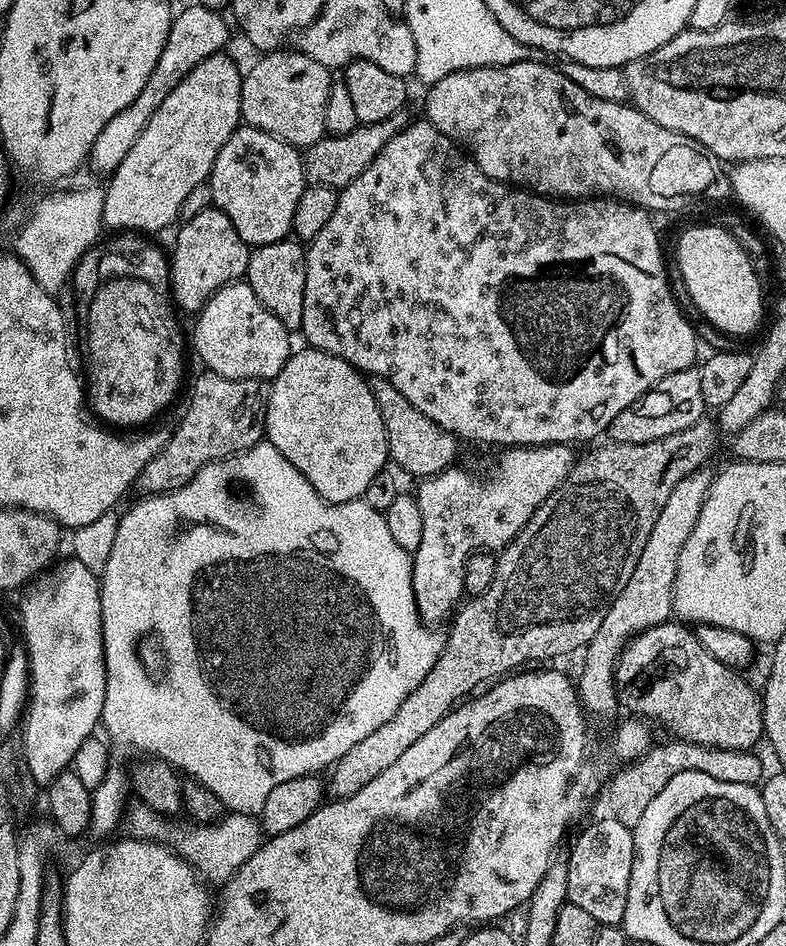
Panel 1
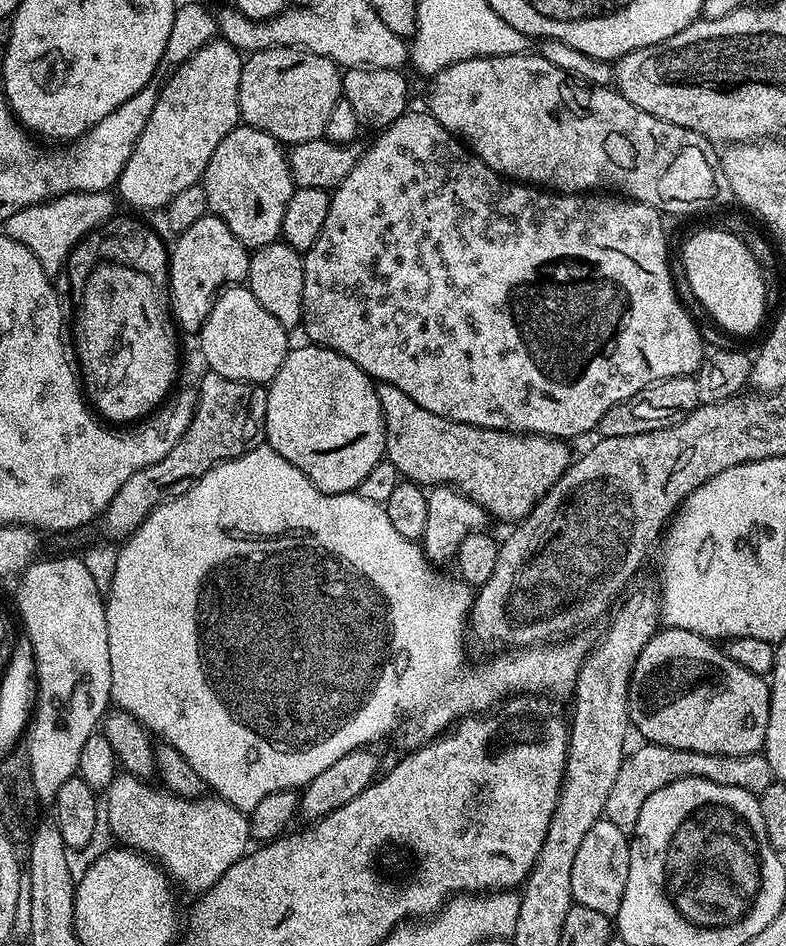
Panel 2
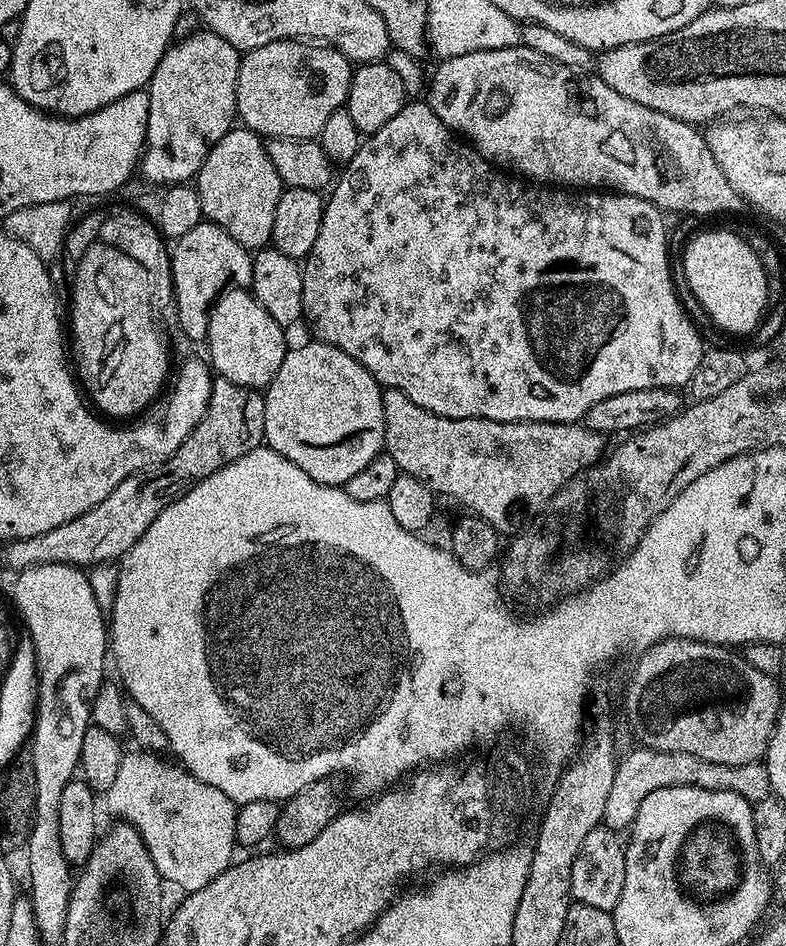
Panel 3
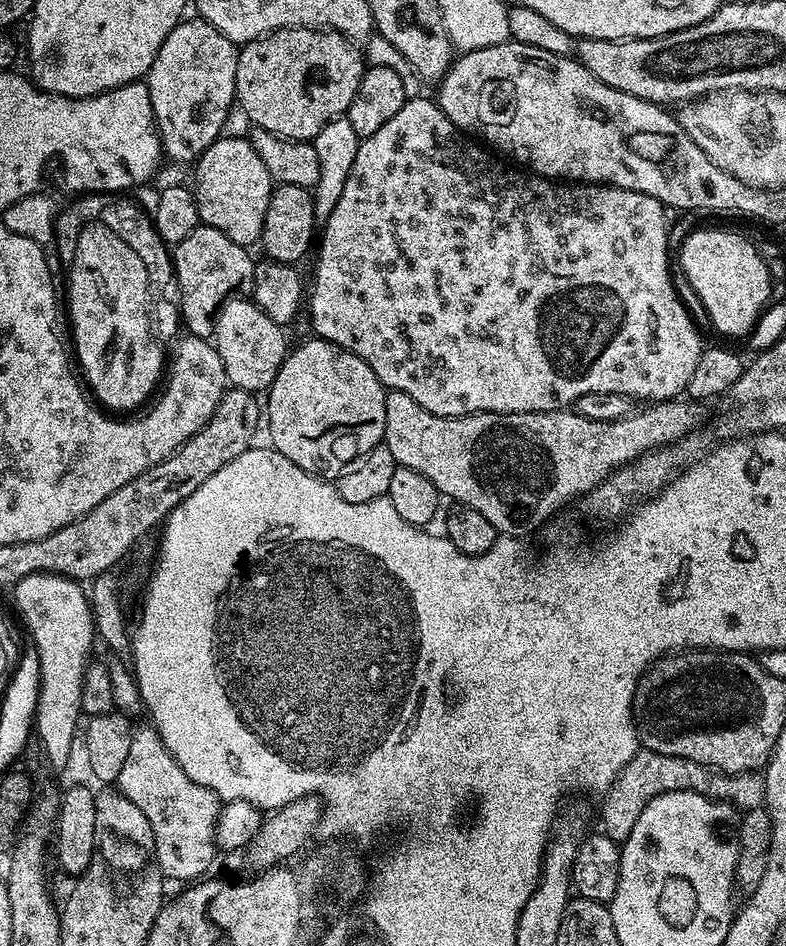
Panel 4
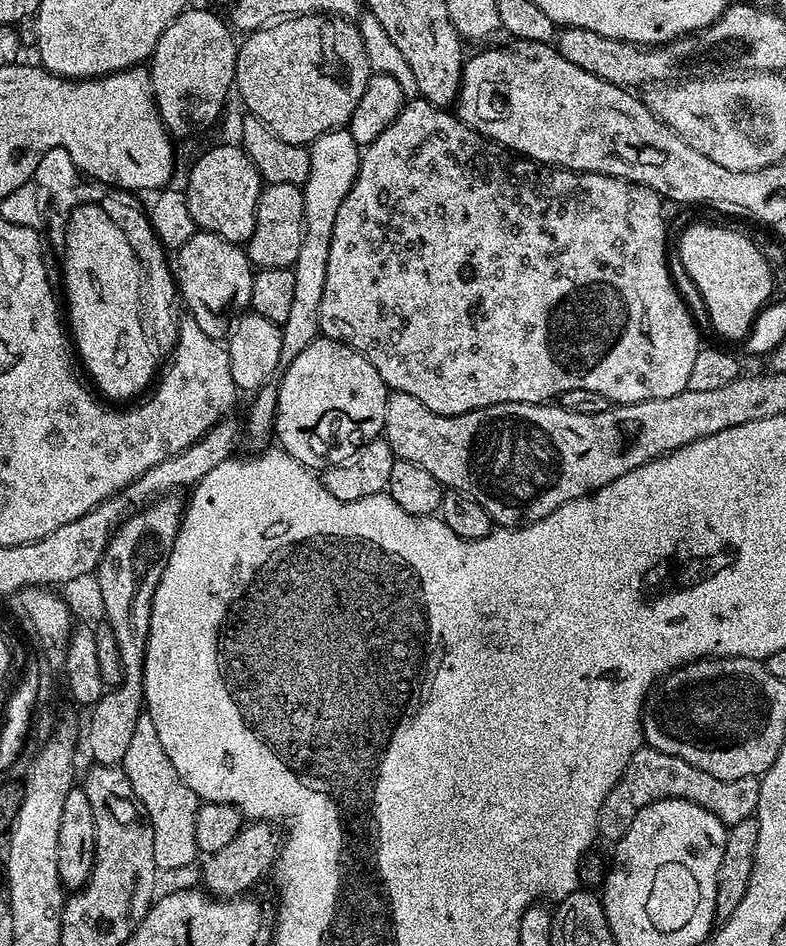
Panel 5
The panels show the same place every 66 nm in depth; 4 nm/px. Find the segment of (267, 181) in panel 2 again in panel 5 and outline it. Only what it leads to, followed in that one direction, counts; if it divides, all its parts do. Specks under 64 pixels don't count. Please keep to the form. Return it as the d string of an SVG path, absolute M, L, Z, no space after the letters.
M235 143L232 144L220 144L217 148L212 148L197 158L196 165L188 172L188 188L183 189L183 194L186 198L186 206L190 206L190 215L194 217L199 231L218 234L222 238L226 238L226 242L244 246L254 234L262 181L254 162L250 162L244 149Z

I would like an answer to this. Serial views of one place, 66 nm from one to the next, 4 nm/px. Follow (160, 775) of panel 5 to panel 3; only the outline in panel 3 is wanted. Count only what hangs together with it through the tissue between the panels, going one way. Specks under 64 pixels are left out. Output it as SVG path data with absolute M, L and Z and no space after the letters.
M139 750L125 751L119 762L118 773L104 798L116 818L132 824L146 842L148 853L161 879L182 889L182 892L197 892L233 863L236 851L236 813L238 806L216 786L202 782L187 769L170 765L159 755Z

